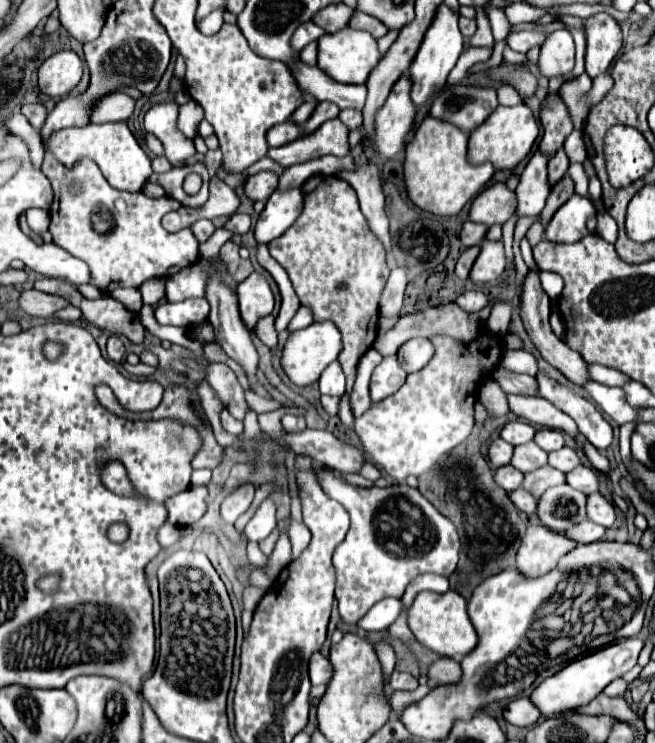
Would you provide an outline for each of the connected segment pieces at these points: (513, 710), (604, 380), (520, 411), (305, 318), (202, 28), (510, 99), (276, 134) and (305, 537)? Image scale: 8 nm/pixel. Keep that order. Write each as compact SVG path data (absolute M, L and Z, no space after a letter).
M527 696L511 700L503 710L503 716L513 726L533 726L541 720L539 708Z
M587 366L587 372L589 372L589 378L595 380L595 382L601 382L601 384L607 384L607 386L621 386L621 382L625 382L625 374L613 370L613 368L605 368L605 366Z
M507 394L507 402L509 402L511 410L517 416L525 418L531 424L545 426L545 428L553 428L553 430L561 430L561 432L571 434L573 438L577 436L577 424L573 422L573 418L567 416L565 412L561 412L559 408L555 408L545 398Z
M301 306L301 308L297 310L297 314L295 314L293 322L289 324L289 330L291 330L291 332L295 332L295 330L305 328L305 326L309 326L309 324L313 324L313 312L311 312L311 308Z
M217 8L209 16L205 16L203 20L199 20L197 22L199 32L203 32L204 35L215 34L221 28L221 24L223 24L223 12L225 12L225 8Z
M501 86L497 88L497 98L499 98L499 104L501 106L513 106L513 104L519 104L521 98L517 96L517 92L511 88L511 86Z
M285 122L285 124L279 124L279 126L273 126L269 132L267 132L267 144L269 146L283 146L291 140L297 140L299 136L299 126L297 124L291 124L291 122Z
M291 520L291 526L289 526L289 538L291 538L291 544L293 544L293 560L301 556L301 552L307 548L309 540L311 540L311 534L309 534L309 528L303 526L301 522L295 522Z

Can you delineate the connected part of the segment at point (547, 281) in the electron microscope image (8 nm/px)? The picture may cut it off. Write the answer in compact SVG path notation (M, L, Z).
M541 272L539 276L541 276L541 284L543 284L543 290L547 292L547 296L551 300L557 300L563 290L563 278L557 274L551 274L551 272Z

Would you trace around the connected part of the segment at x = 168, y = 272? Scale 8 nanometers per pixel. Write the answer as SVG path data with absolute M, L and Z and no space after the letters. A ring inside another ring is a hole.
M81 158L71 168L61 166L59 162L43 162L41 166L43 174L49 178L55 190L55 202L51 210L51 226L49 232L53 234L53 242L67 250L69 254L85 260L91 268L91 286L97 290L109 294L117 288L139 288L149 278L169 278L177 274L181 268L191 266L199 260L199 244L193 238L191 230L181 230L175 234L169 234L161 226L161 218L167 212L177 210L181 204L169 196L163 198L149 198L143 192L121 192L109 186L109 182L103 178L99 166L87 158ZM71 180L79 180L83 184L83 194L73 196L67 188Z

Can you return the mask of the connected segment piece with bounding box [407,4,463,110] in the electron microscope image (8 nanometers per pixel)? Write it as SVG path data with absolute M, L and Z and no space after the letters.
M443 4L443 6L439 6L439 10L433 18L433 24L429 26L429 30L421 42L421 48L419 48L413 64L407 70L409 80L411 80L411 100L413 100L417 110L423 108L425 102L439 88L443 88L443 84L445 84L449 72L453 70L457 58L461 56L461 52L463 52L463 34L457 28L457 16Z

